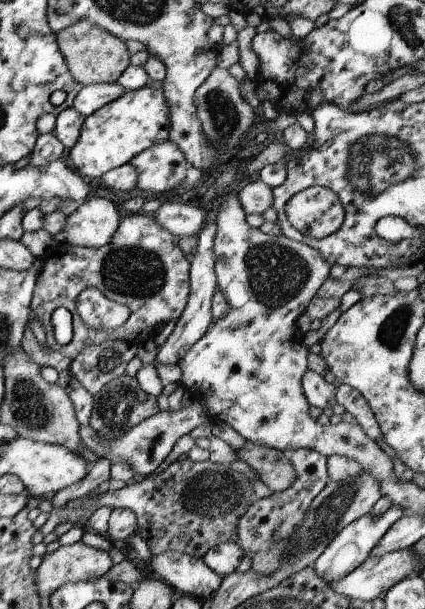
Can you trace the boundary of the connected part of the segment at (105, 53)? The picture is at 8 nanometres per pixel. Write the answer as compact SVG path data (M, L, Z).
M75 21L73 25L61 29L56 35L59 48L69 75L82 86L95 83L115 83L123 69L129 64L130 55L121 39L103 31L101 27L89 21Z

